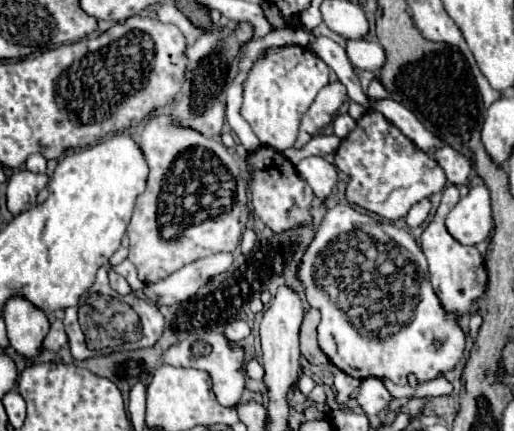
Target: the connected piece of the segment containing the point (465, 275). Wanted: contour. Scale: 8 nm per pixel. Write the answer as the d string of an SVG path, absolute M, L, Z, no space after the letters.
M455 185L445 187L441 205L421 235L421 249L423 249L427 263L429 263L431 285L435 289L437 297L441 299L443 307L447 311L455 311L457 315L463 315L465 311L469 311L469 307L475 299L483 297L485 285L487 285L487 271L485 271L485 263L483 263L481 253L475 247L465 247L459 241L455 241L445 227L445 217L455 207L455 201L459 201L457 187Z

